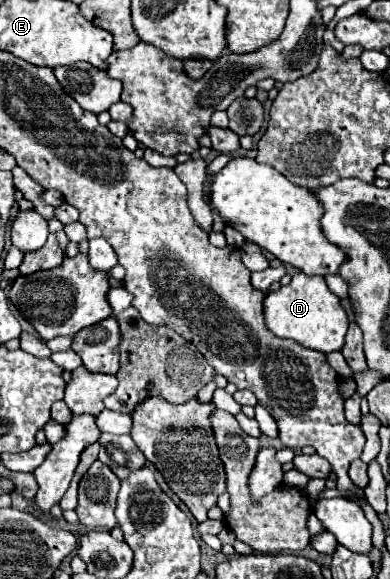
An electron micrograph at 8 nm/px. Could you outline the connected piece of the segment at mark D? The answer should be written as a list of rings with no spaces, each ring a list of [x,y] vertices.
[[[297,272],[287,286],[281,286],[277,292],[267,294],[263,308],[267,328],[275,336],[291,338],[297,344],[319,350],[323,354],[343,348],[349,320],[341,306],[341,300],[327,288],[323,276],[305,276],[303,272]]]

